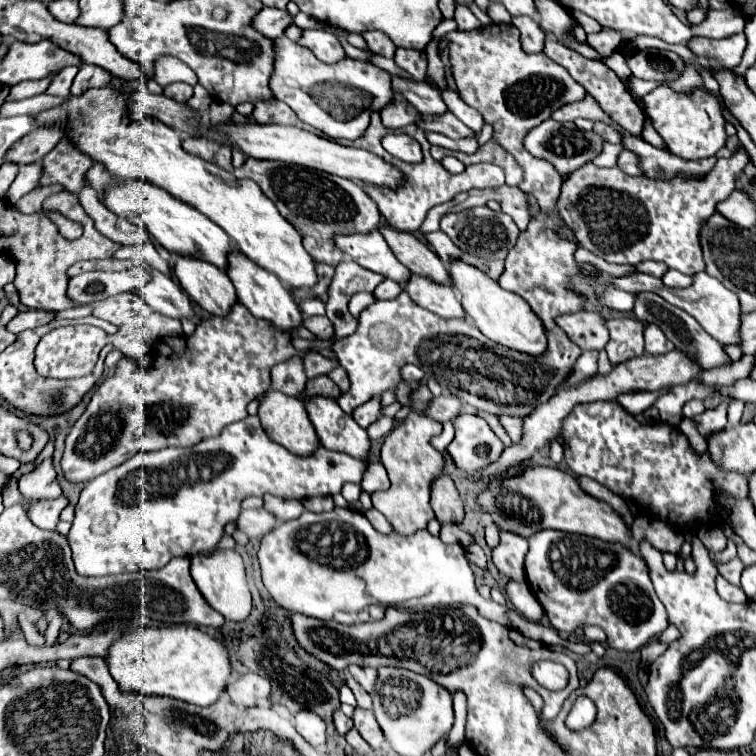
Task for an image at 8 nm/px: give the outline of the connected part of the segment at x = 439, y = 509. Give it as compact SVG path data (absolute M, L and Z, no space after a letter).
M443 474L431 486L431 506L441 524L461 524L465 518L461 496L453 480Z

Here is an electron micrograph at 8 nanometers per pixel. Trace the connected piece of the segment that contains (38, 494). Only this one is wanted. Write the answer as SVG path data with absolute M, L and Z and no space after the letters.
M53 458L39 462L31 472L19 478L19 492L25 498L43 498L43 496L61 496L61 486L57 482L57 472Z

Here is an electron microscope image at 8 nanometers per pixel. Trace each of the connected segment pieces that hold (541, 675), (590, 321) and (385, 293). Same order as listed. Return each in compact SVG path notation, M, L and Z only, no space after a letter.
M539 660L531 664L531 676L547 690L563 690L569 682L569 672L563 664Z
M583 310L579 314L559 316L557 322L583 350L603 350L609 342L607 318L597 310Z
M383 280L383 284L379 284L375 290L373 290L373 296L375 300L393 300L401 294L401 286L399 284L393 284L393 280Z

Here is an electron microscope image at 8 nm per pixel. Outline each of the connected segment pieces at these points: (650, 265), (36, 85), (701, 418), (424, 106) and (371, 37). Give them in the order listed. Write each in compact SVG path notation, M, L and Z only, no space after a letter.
M643 262L637 266L639 272L645 272L645 274L651 274L655 278L661 278L665 272L667 272L667 266L661 264L661 262Z
M58 72L53 73L47 78L41 80L20 82L19 84L11 87L6 101L19 101L43 93L57 74Z
M725 400L725 402L721 402L715 410L705 410L703 414L699 414L699 416L695 416L693 420L697 422L697 426L699 426L699 432L707 438L711 432L717 432L717 430L723 430L725 426L727 426L727 416L725 416L725 412L727 412L727 408L729 408L729 404L731 404L733 400Z
M393 76L393 90L399 90L421 114L441 116L447 112L447 106L441 94L425 82L407 82Z
M373 30L373 32L363 32L361 36L367 40L371 52L375 52L375 54L379 54L379 56L385 56L385 58L393 58L397 46L389 40L389 36L385 36L383 32L377 32L377 30Z

